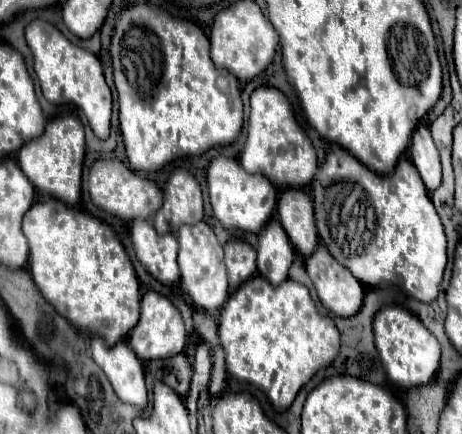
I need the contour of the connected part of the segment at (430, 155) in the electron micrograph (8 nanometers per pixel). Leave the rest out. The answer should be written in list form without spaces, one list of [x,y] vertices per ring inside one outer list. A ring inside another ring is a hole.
[[[420,123],[412,135],[410,155],[420,177],[424,179],[426,189],[434,191],[442,181],[442,167],[440,167],[440,155],[432,141],[430,129],[424,123]]]

